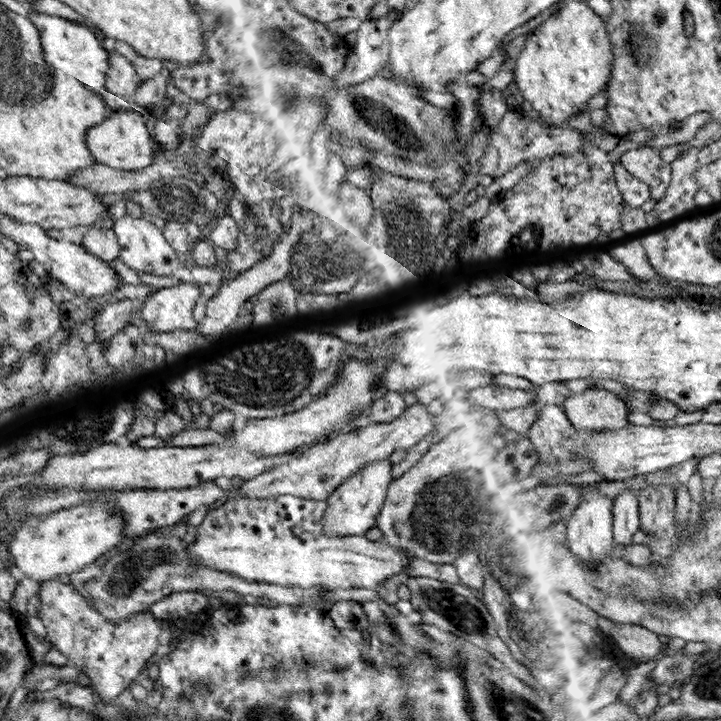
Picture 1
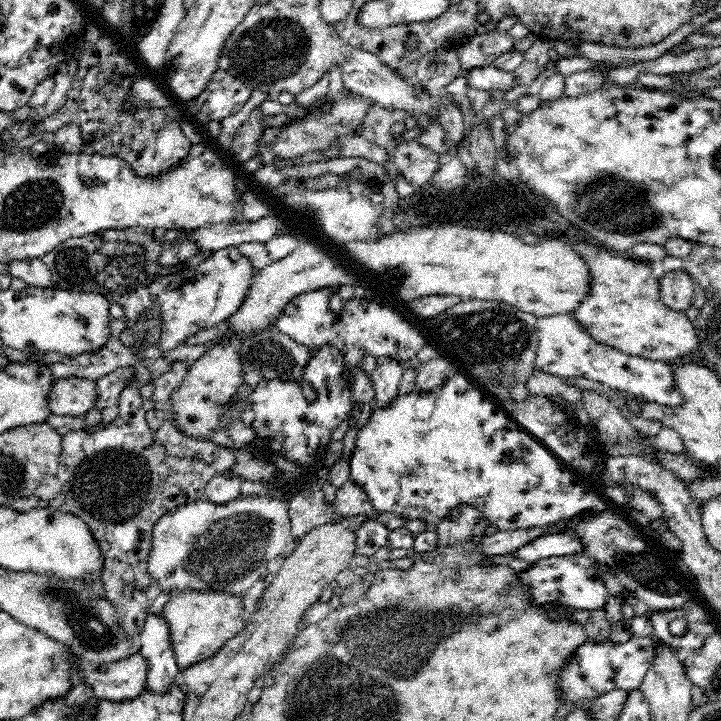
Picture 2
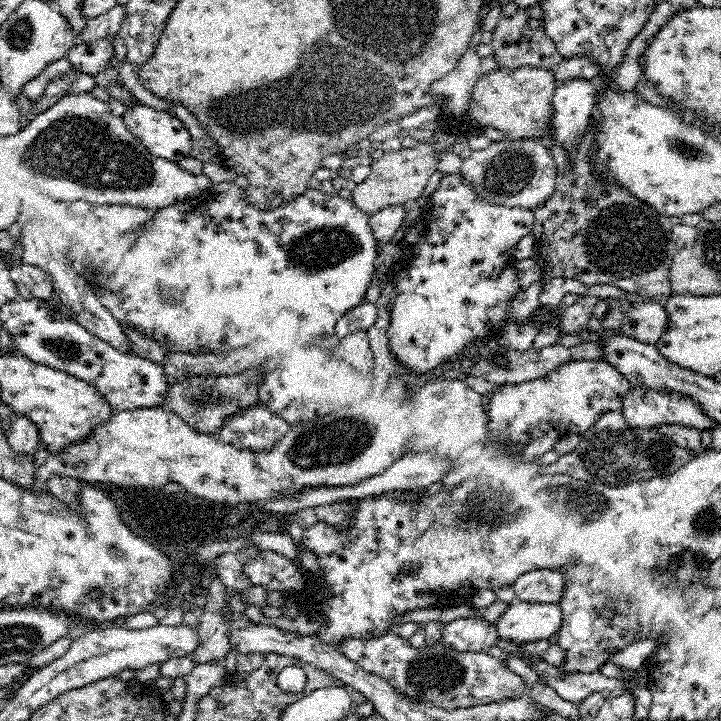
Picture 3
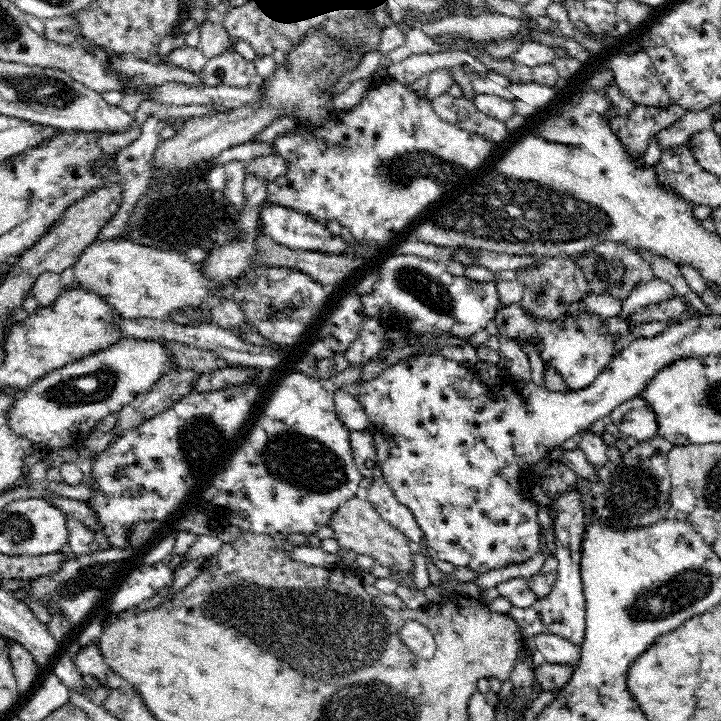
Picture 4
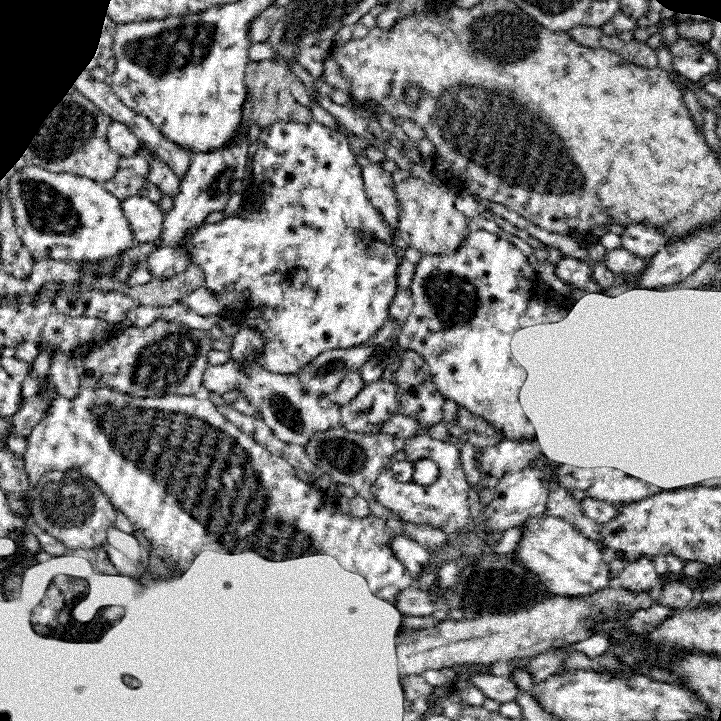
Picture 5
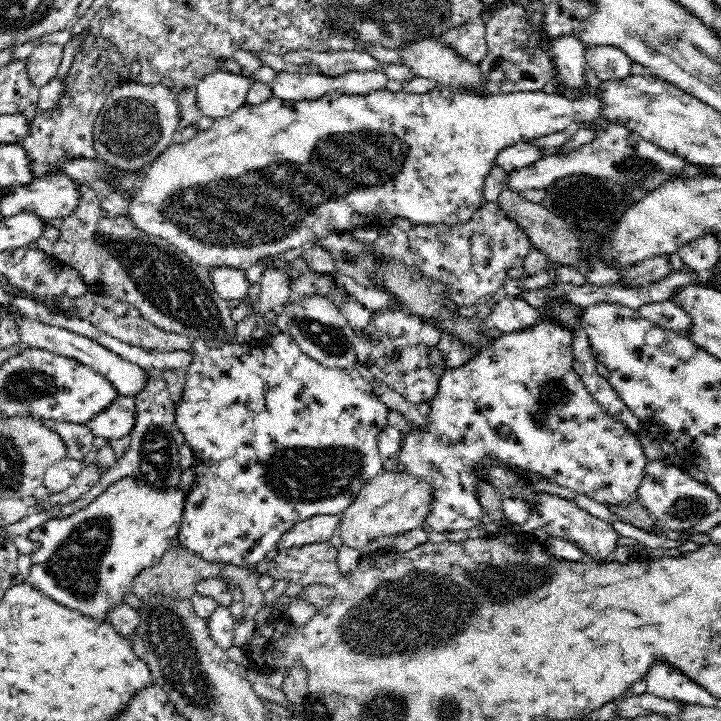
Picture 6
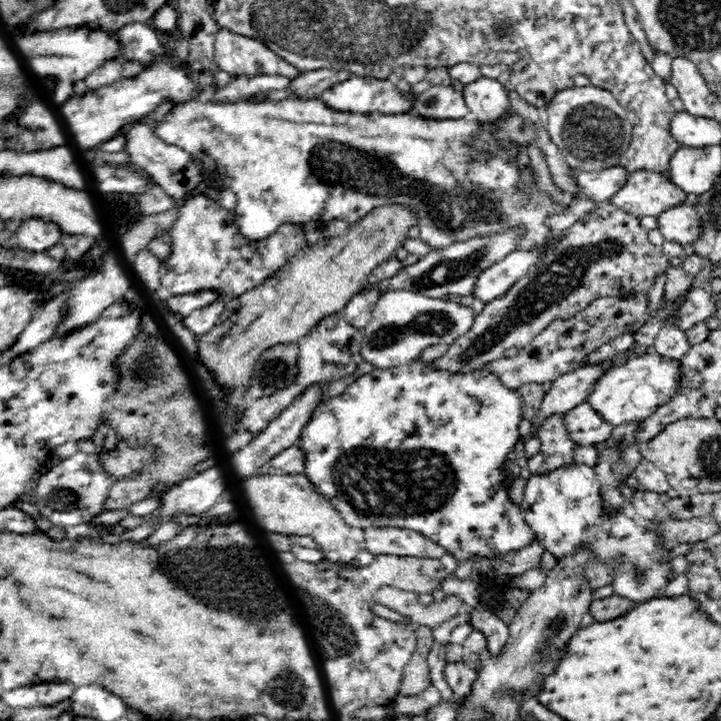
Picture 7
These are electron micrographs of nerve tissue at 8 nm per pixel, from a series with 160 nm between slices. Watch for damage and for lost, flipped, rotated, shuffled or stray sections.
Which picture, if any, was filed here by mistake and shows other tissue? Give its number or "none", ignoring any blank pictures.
1

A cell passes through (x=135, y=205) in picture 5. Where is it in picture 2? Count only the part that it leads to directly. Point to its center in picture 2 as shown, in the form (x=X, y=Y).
(x=75, y=396)

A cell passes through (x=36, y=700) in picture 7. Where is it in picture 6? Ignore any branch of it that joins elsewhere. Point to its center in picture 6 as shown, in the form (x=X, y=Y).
(x=663, y=680)

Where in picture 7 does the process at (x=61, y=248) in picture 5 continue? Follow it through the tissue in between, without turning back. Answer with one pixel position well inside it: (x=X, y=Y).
(x=630, y=393)

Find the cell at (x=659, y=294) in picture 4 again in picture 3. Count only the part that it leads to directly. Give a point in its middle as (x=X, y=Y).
(x=570, y=399)

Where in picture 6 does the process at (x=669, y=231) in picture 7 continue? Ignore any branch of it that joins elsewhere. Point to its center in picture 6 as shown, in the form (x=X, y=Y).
(x=18, y=231)

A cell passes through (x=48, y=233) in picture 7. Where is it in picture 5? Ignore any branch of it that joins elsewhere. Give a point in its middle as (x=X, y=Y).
(x=637, y=575)

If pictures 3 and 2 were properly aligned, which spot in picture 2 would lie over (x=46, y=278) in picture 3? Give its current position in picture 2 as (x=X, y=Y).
(x=657, y=444)

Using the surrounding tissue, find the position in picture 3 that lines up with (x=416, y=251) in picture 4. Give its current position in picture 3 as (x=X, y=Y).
(x=410, y=463)

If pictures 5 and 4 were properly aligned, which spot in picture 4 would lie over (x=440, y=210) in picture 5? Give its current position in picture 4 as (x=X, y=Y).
(x=343, y=532)

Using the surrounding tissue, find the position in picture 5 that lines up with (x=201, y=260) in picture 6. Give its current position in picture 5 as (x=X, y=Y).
(x=176, y=397)

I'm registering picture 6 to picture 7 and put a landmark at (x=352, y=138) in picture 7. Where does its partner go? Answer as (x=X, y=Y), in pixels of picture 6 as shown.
(x=359, y=134)

